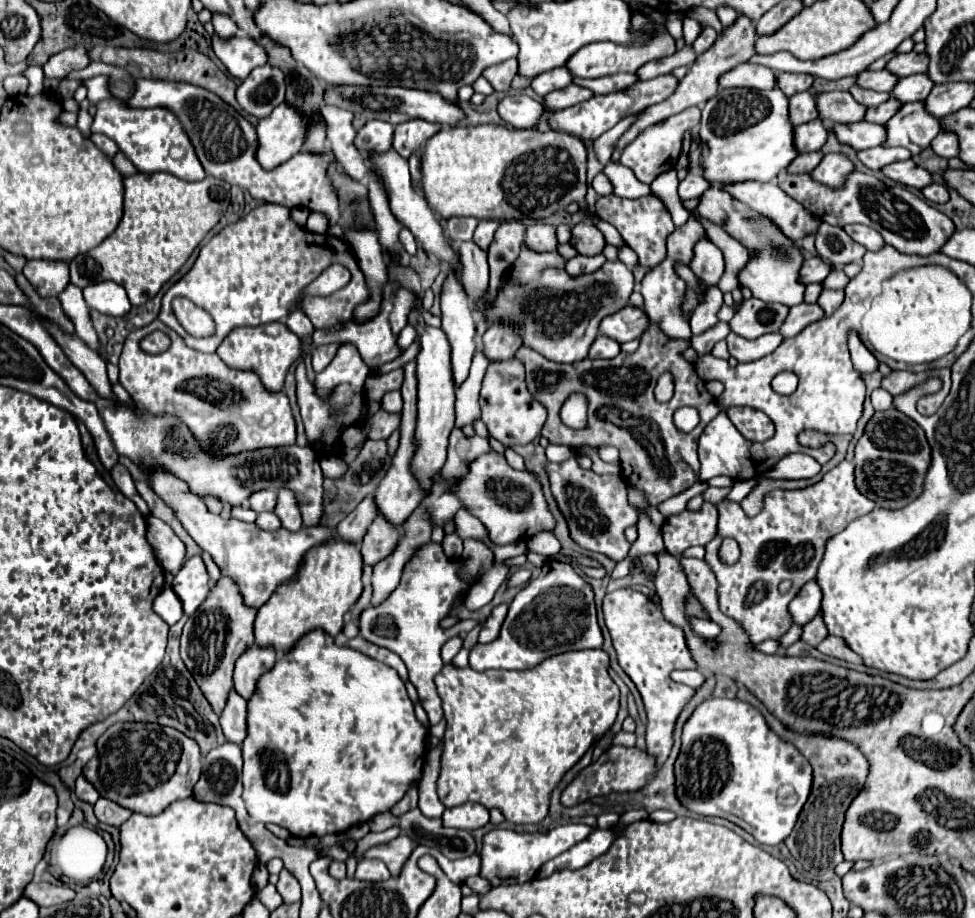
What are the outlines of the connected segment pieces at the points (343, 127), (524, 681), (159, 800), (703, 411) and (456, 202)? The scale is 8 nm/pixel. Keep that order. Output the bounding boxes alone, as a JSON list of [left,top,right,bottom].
[[322,105,368,181],[436,649,620,825],[84,723,200,815],[514,325,720,507],[420,125,588,221]]

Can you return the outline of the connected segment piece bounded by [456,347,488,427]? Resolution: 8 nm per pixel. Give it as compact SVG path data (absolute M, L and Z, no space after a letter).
M480 347L474 353L472 367L468 373L468 379L456 389L456 427L470 425L474 419L480 417L478 407L478 393L488 367L488 359L482 355Z

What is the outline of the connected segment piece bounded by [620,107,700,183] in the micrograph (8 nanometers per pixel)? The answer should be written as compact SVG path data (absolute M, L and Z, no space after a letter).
M688 107L682 113L676 113L652 127L648 127L646 131L642 131L624 151L620 157L620 163L630 167L636 175L638 181L642 183L652 183L660 173L672 169L680 157L680 149L682 149L682 135L686 129L694 127L700 121L700 109L698 107Z

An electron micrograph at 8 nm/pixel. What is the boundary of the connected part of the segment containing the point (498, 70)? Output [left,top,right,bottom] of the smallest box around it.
[482,59,518,91]

